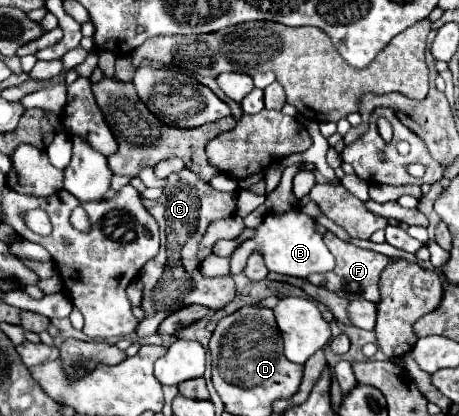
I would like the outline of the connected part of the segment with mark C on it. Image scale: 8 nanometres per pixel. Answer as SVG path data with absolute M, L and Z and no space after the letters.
M182 170L178 174L168 176L168 184L164 194L158 200L142 198L146 210L156 216L160 226L160 252L144 264L140 270L140 280L144 284L140 308L144 318L138 322L136 336L146 338L156 334L160 322L172 312L186 308L190 304L202 304L210 310L220 310L228 302L234 300L236 288L232 276L216 276L208 278L200 270L198 262L198 246L210 222L220 218L230 218L236 212L236 194L234 192L218 192L208 182L202 182L194 172Z

